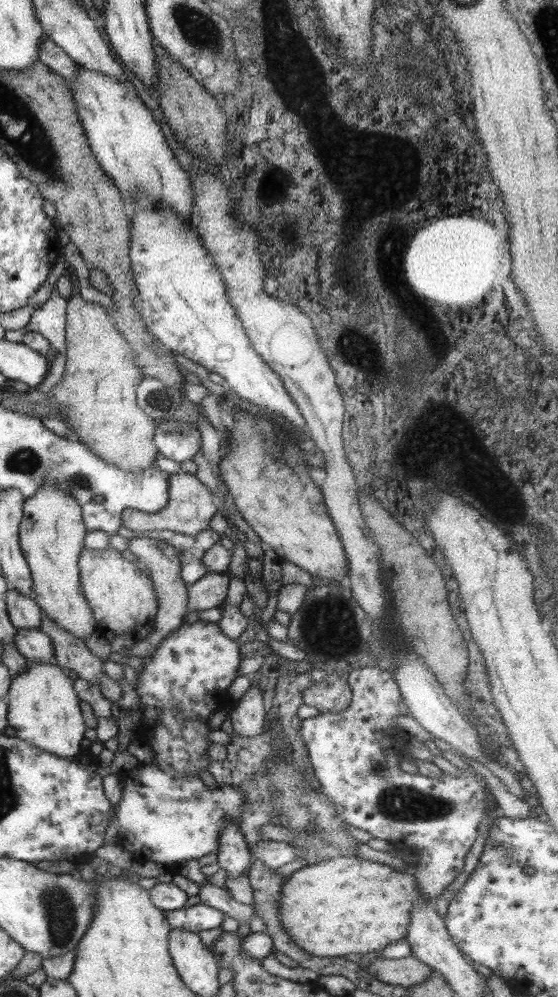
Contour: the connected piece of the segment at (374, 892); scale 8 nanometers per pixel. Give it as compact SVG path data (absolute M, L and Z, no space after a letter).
M355 855L337 856L326 862L308 865L283 882L279 896L279 917L285 933L306 952L319 957L344 957L346 954L368 954L398 942L408 932L412 902L432 903L418 888L416 879L407 872L396 872L388 865Z

